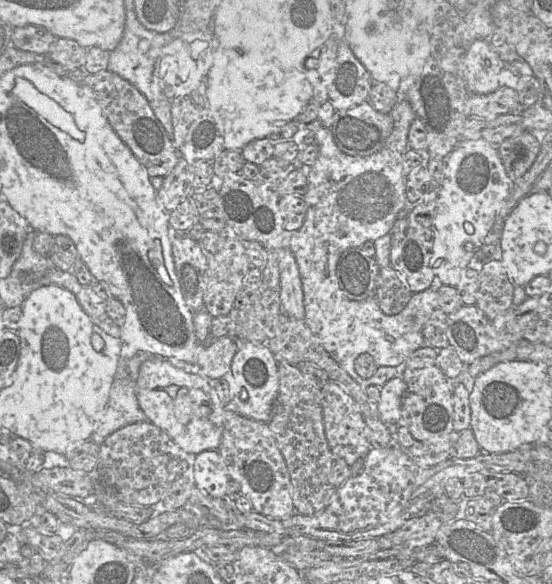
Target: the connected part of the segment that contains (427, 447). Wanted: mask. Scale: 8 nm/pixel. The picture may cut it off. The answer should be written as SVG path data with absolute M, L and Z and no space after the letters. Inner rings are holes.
M436 365L421 369L404 367L402 379L406 390L401 404L401 418L396 434L396 443L417 466L429 468L436 466L450 456L473 458L480 453L480 446L469 429L463 430L453 446L451 432L453 429L453 385L441 369Z

